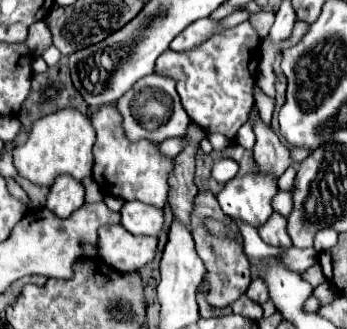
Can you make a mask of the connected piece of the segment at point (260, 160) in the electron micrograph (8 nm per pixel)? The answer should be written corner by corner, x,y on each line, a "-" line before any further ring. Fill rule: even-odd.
255,106
251,108
251,116
253,116
253,132
257,136
253,154
255,154
255,162
259,164
259,172
265,174
271,172
275,176
281,176
293,164
291,152
279,142
273,128
261,120

